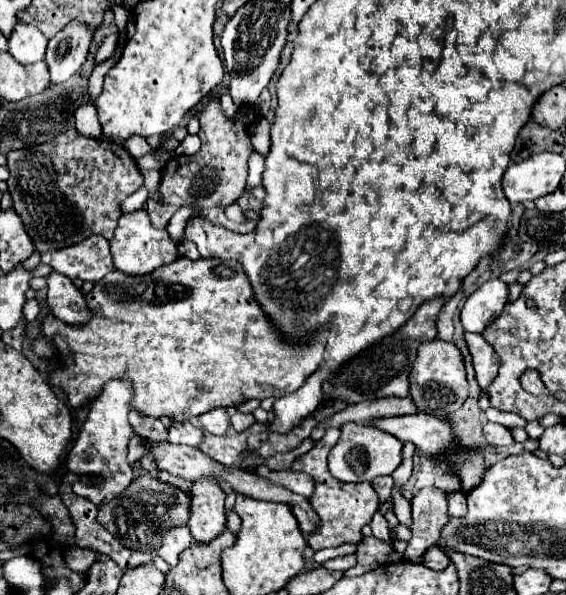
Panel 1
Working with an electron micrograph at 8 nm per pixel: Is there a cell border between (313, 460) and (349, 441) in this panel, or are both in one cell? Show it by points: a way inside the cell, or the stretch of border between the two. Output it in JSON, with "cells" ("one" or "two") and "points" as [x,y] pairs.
{"cells":"two","points":[[339,428],[341,431],[339,441],[332,447],[330,454],[327,456],[329,472],[341,482],[371,482]]}

